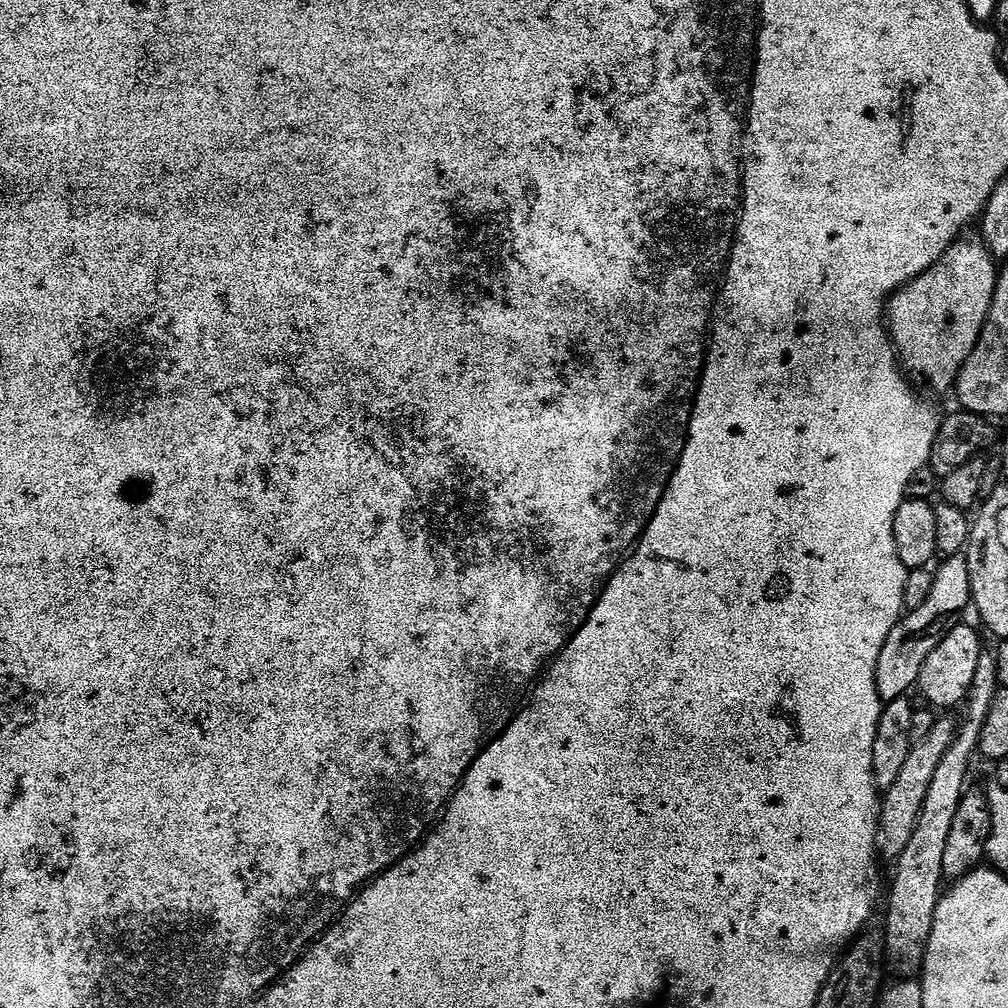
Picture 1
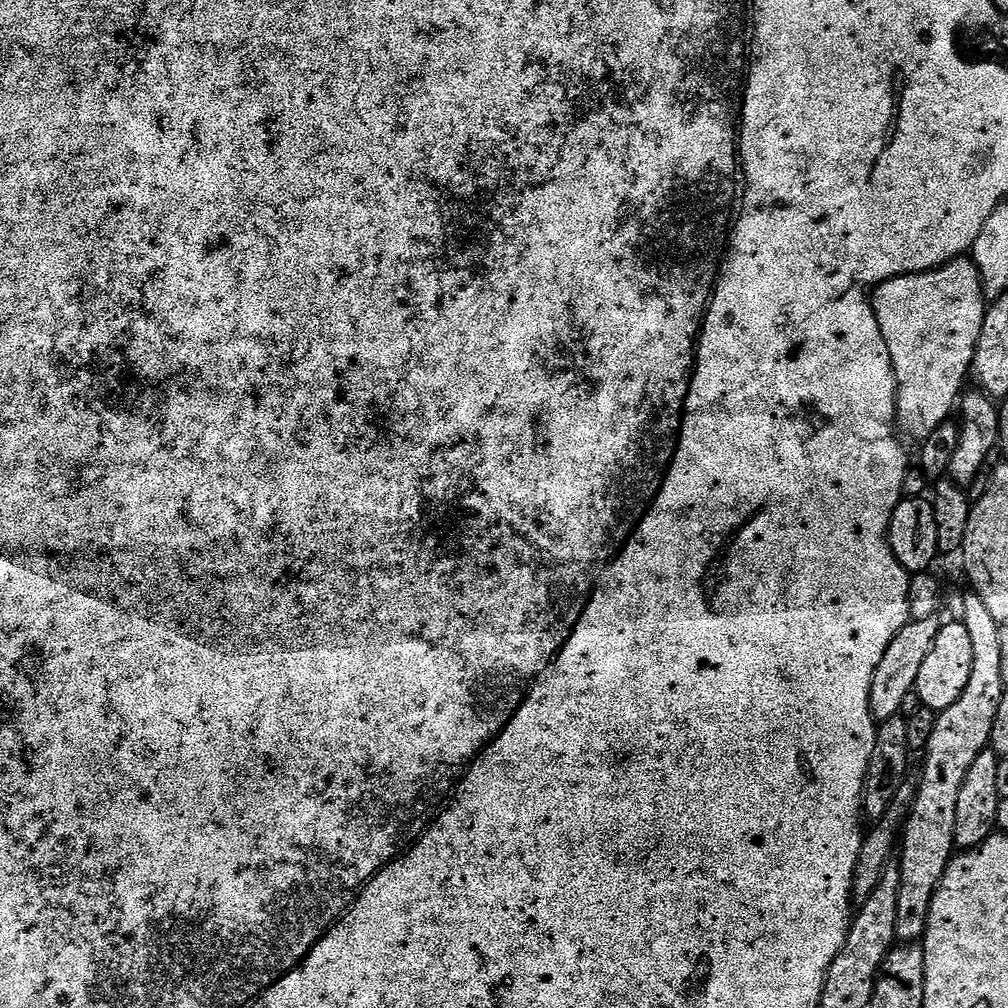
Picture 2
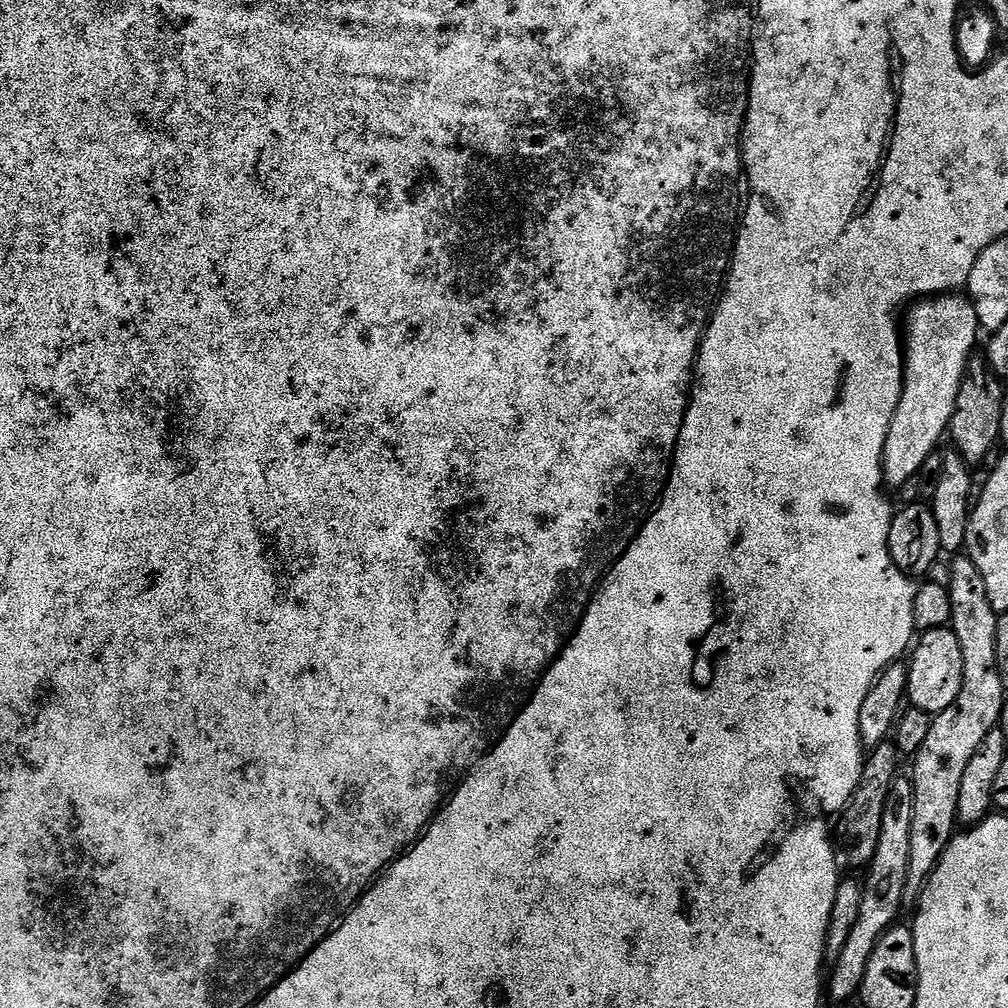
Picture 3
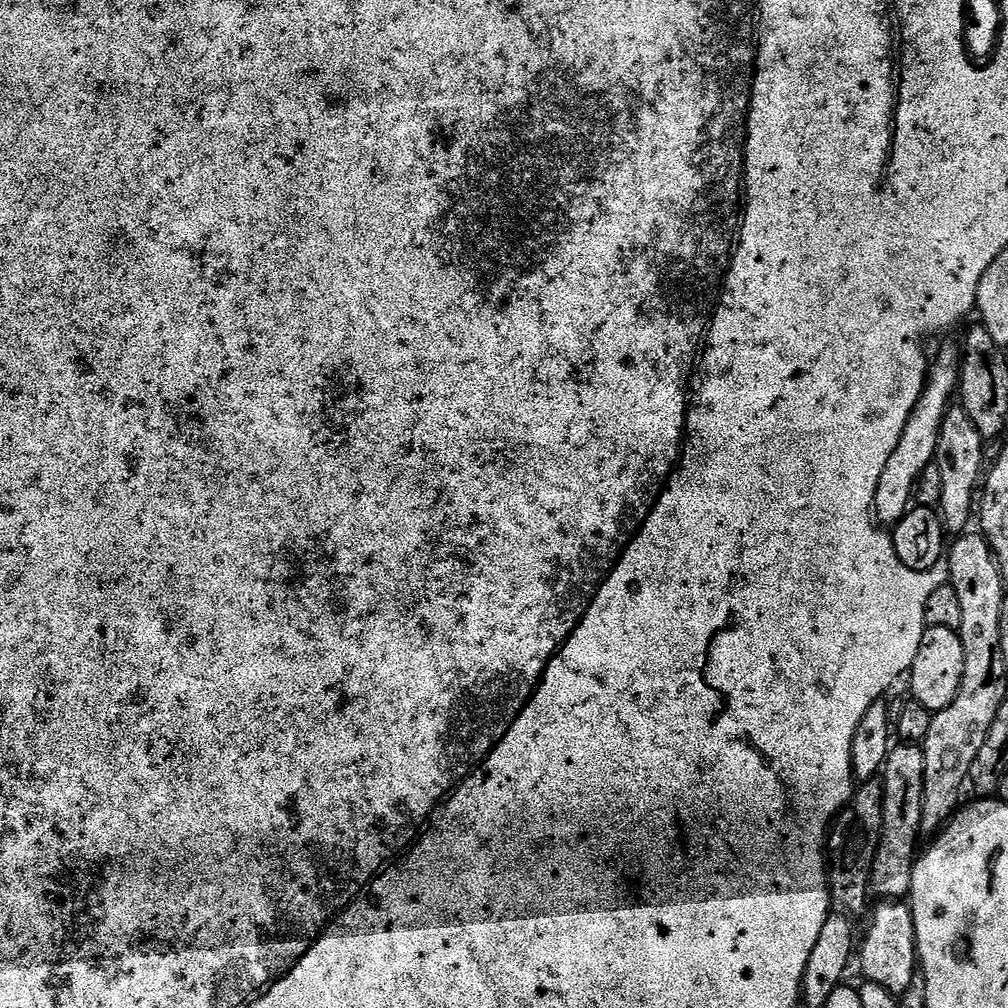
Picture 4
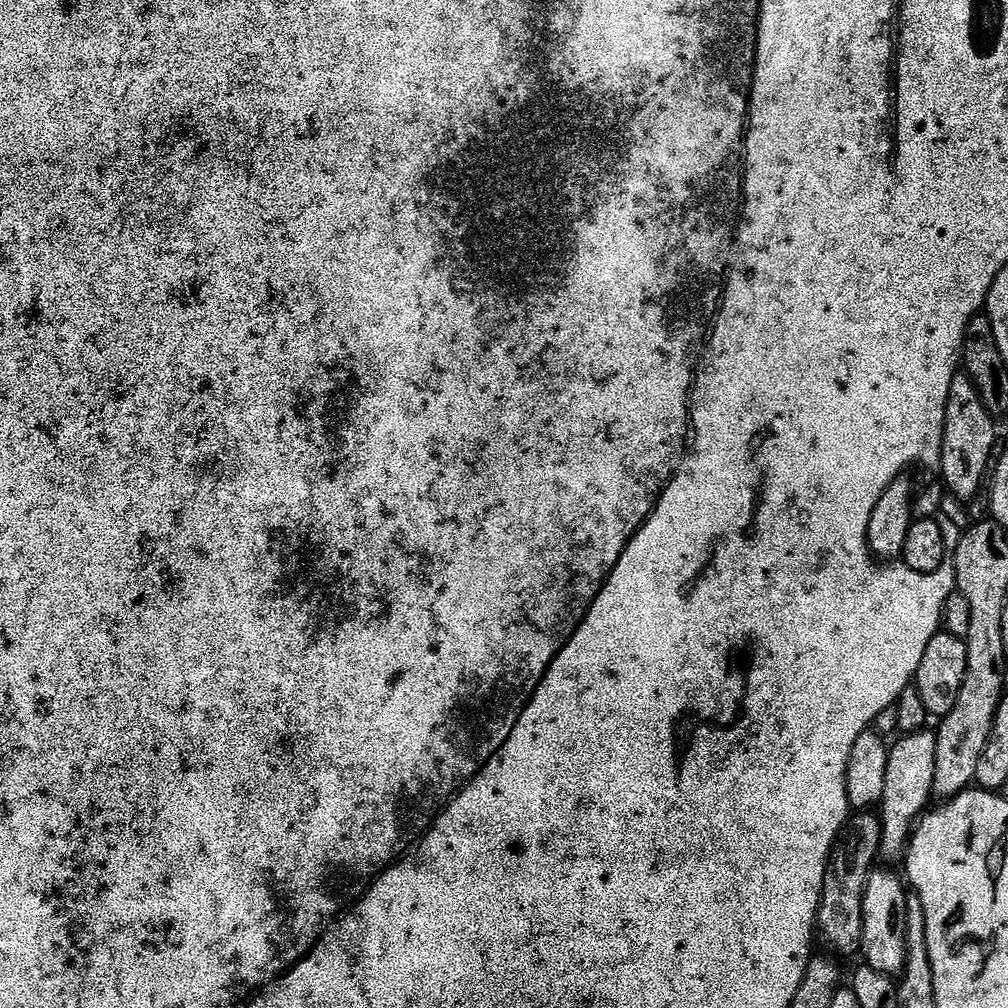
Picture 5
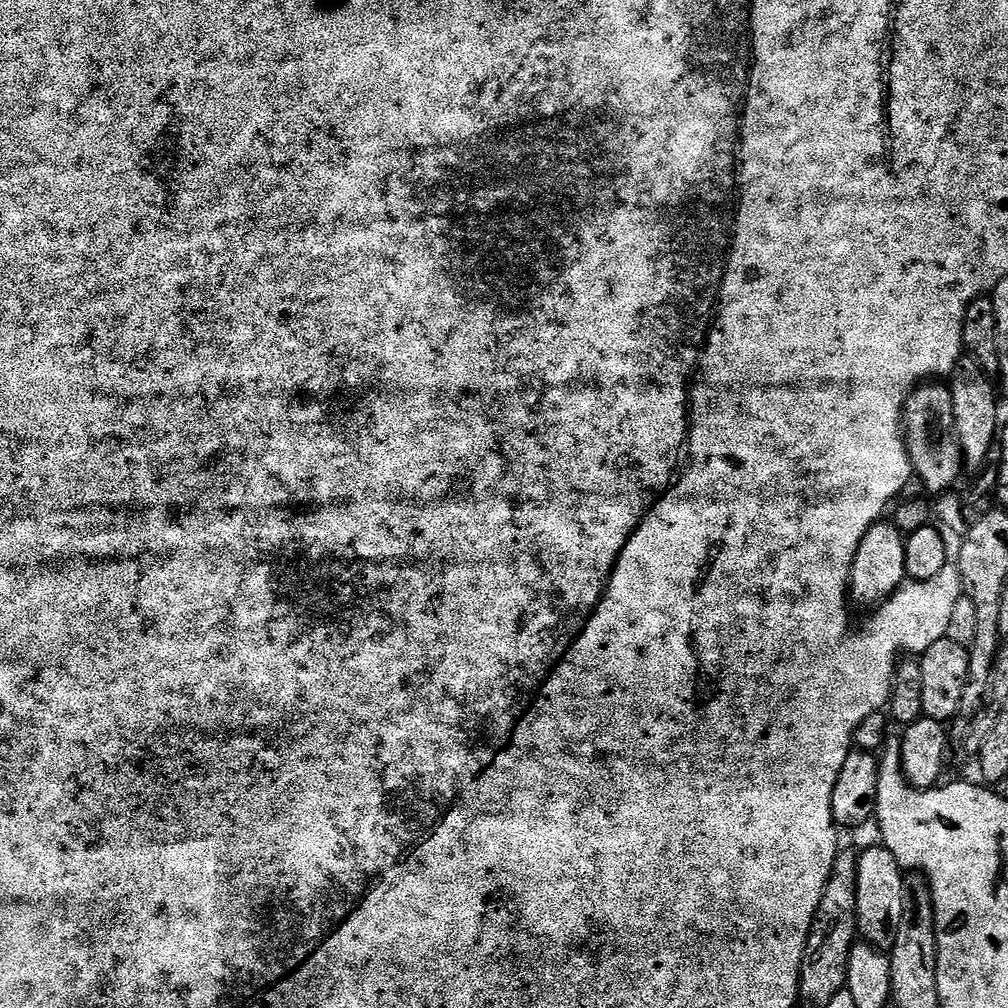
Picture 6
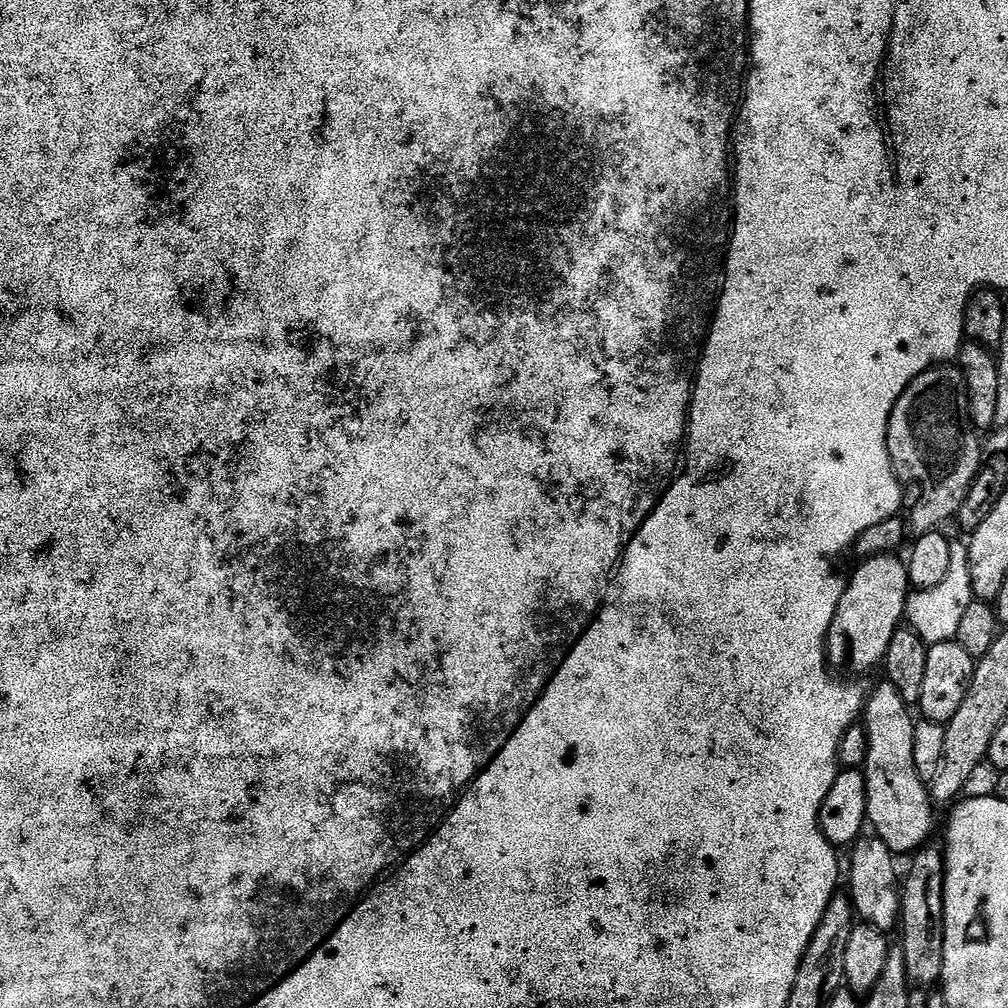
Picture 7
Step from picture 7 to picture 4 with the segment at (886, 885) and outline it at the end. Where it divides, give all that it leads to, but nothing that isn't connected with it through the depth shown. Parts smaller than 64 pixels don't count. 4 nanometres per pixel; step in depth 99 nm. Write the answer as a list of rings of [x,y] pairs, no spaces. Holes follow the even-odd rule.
[[[884,902],[872,918],[872,925],[868,928],[868,937],[863,937],[862,947],[858,952],[858,964],[864,967],[864,972],[871,983],[882,986],[894,994],[903,994],[912,989],[918,980],[918,953],[916,950],[916,927],[912,917],[912,909],[904,902]]]

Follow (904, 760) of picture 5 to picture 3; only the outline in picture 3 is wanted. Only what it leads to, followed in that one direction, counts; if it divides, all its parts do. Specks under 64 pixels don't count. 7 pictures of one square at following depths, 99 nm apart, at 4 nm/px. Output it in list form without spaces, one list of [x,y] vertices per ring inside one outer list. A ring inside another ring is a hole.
[[[897,791],[890,801],[891,816],[890,828],[885,831],[884,837],[880,839],[880,848],[876,851],[876,856],[871,862],[868,880],[866,879],[866,887],[864,889],[864,897],[862,898],[862,914],[858,914],[858,926],[854,926],[851,931],[850,938],[846,942],[846,946],[838,953],[835,959],[836,969],[832,972],[832,981],[827,981],[826,992],[833,996],[838,1003],[844,1004],[851,996],[855,997],[860,991],[862,982],[866,978],[866,968],[870,966],[870,954],[874,954],[874,950],[878,946],[880,937],[897,923],[896,915],[900,912],[900,907],[904,904],[904,895],[910,892],[908,886],[908,871],[910,870],[910,858],[908,857],[909,837],[906,833],[909,831],[912,822],[912,808],[914,805],[914,796],[911,791]]]

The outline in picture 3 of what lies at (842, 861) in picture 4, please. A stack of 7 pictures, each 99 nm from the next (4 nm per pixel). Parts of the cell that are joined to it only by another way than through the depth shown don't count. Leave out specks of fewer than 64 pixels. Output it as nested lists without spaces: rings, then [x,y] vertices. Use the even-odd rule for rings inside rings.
[[[881,742],[871,749],[866,763],[862,768],[860,785],[856,793],[848,801],[847,808],[842,813],[844,821],[840,824],[840,840],[848,851],[848,860],[854,867],[860,868],[871,865],[880,848],[880,839],[886,831],[886,817],[890,812],[890,801],[897,787],[896,775],[900,772],[901,753],[892,742]]]

